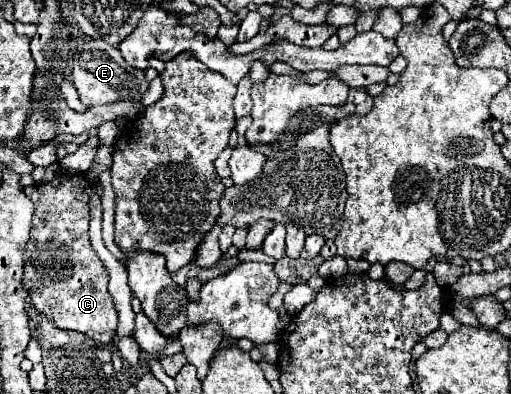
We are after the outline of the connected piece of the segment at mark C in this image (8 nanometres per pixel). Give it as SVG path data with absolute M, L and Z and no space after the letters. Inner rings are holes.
M64 175L64 177L54 177L48 183L40 185L30 185L24 189L24 193L34 201L34 227L30 231L30 241L26 245L28 255L32 257L32 263L24 267L24 277L22 285L26 285L26 291L30 293L30 303L34 309L44 313L48 319L56 323L60 329L72 329L88 335L90 339L98 343L110 343L116 335L118 327L118 313L114 309L112 297L108 293L108 271L96 251L90 245L88 239L88 199L92 191L96 189L96 183L92 183L86 175Z

